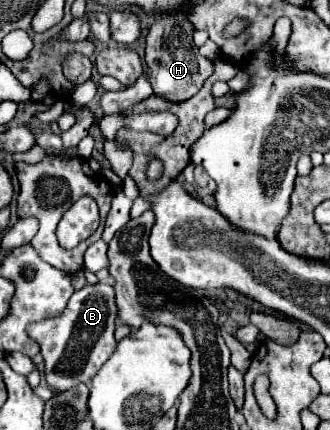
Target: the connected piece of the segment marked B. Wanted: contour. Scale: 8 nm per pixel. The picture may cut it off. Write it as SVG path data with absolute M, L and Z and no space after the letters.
M105 283L85 285L81 291L75 291L69 299L65 311L57 317L47 317L43 321L31 323L27 335L39 343L41 355L45 359L45 381L51 391L63 393L77 387L79 383L89 383L97 369L113 355L117 327L117 303L115 289Z

